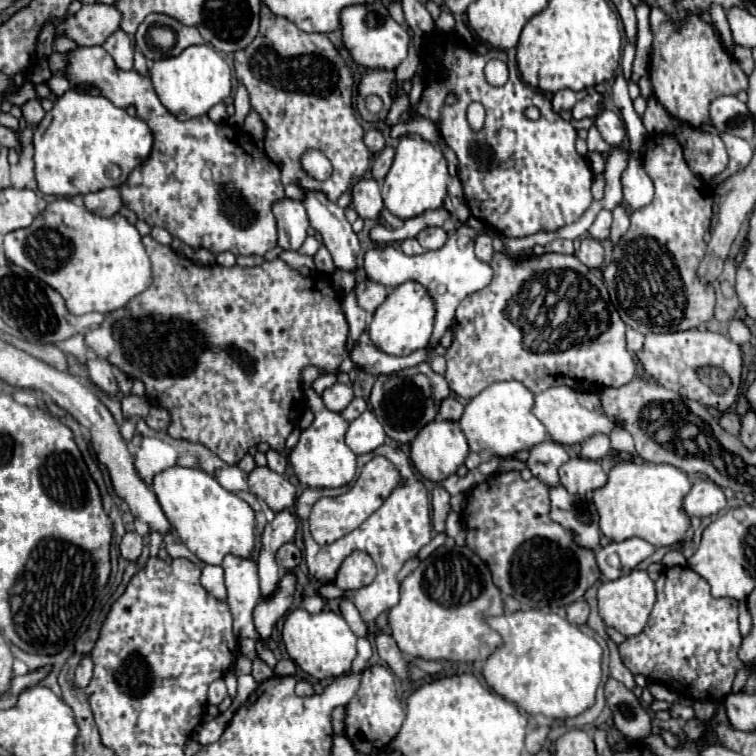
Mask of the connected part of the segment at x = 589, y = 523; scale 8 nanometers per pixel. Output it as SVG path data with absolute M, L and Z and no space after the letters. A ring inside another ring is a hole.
M563 486L551 488L551 520L569 530L577 546L587 550L599 548L599 514L591 500L571 496Z

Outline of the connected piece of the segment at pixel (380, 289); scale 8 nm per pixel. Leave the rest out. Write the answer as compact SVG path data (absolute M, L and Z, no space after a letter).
M363 280L355 286L355 294L357 294L357 304L359 308L363 308L365 312L373 314L377 310L377 306L385 300L387 296L387 290L385 286L377 284L377 282L371 282L371 280Z

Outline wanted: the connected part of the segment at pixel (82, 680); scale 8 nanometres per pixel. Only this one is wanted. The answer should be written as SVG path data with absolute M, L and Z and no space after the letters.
M85 656L81 660L81 664L77 666L77 670L75 670L73 684L75 684L75 688L87 688L89 682L91 682L91 678L93 678L93 662L91 662L89 656Z

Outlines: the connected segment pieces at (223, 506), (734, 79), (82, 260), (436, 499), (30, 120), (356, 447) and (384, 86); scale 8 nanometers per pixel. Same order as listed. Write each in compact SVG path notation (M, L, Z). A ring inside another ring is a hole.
M171 466L155 474L151 488L181 542L205 564L221 564L225 554L251 556L255 546L255 514L247 502L227 492L215 476L195 468Z
M655 6L651 10L653 28L653 52L649 80L653 84L655 98L665 110L691 126L699 126L709 120L709 102L723 94L739 94L747 90L747 74L741 70L737 60L725 50L723 42L715 34L715 28L701 20L699 14L687 14L681 26L673 24L665 10Z
M57 198L31 226L5 234L5 258L57 290L71 314L111 312L151 286L151 262L137 228L123 216L95 216L83 204Z
M435 486L433 488L431 506L433 506L433 528L437 532L443 532L445 530L447 512L451 510L451 506L449 506L449 492L445 488L441 488L441 486Z
M39 100L25 102L21 110L23 110L23 118L27 120L27 124L33 124L33 126L37 126L43 120L43 116L45 116L45 110L43 110Z
M369 410L363 412L357 420L353 420L345 434L345 442L355 454L369 454L381 444L385 444L385 440L387 434L383 426L379 426L379 420Z
M371 70L369 74L363 76L361 80L361 86L359 86L359 102L357 102L357 108L359 108L359 114L363 120L369 120L369 122L379 122L379 120L385 120L387 112L389 112L389 106L391 106L391 72L387 70ZM367 96L379 96L383 100L383 110L379 114L371 114L367 108L365 108L365 98Z

